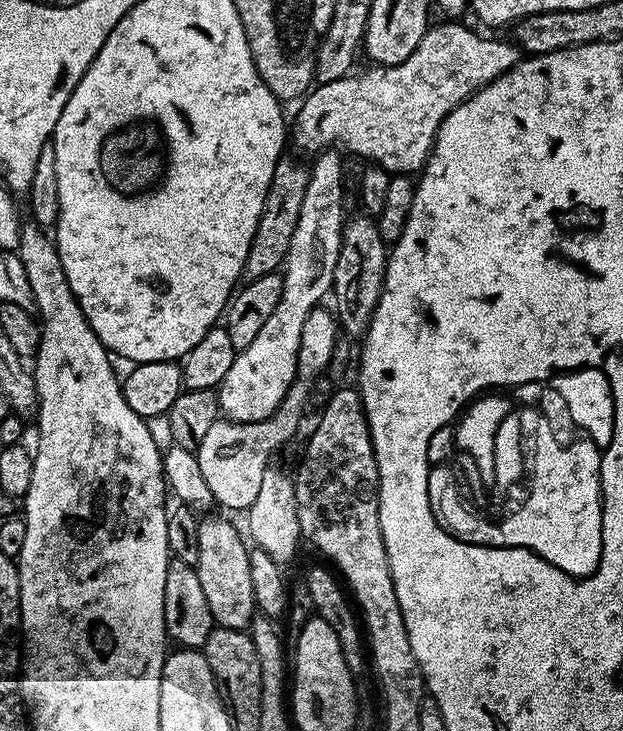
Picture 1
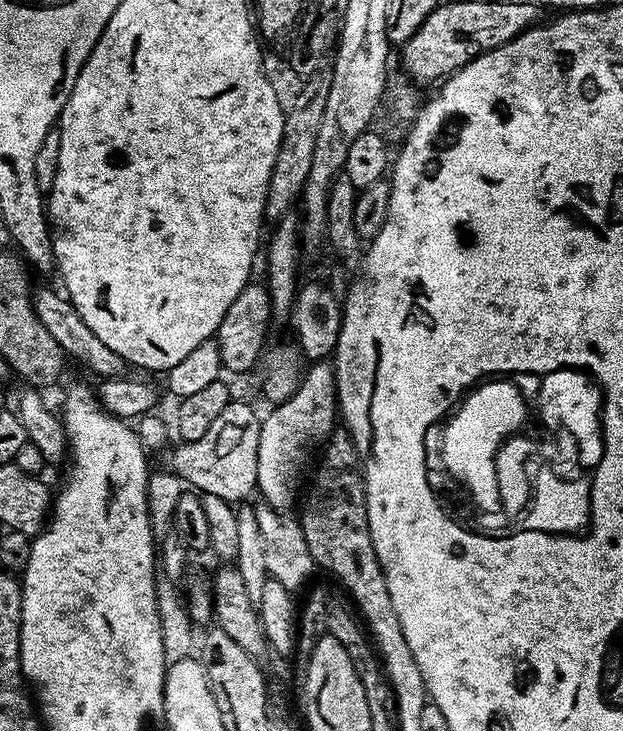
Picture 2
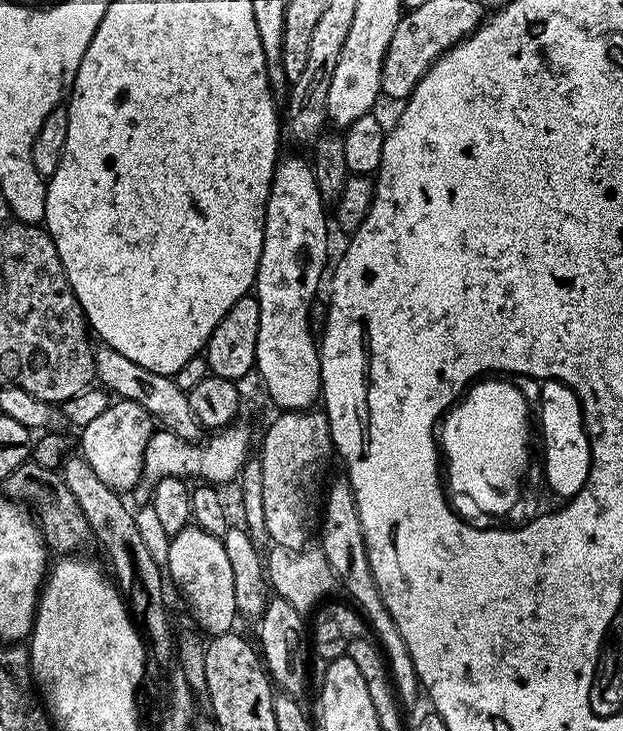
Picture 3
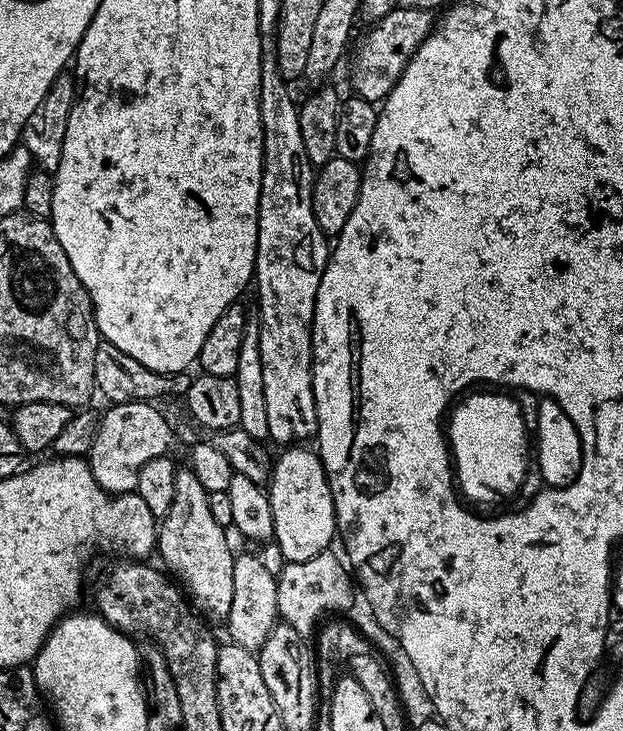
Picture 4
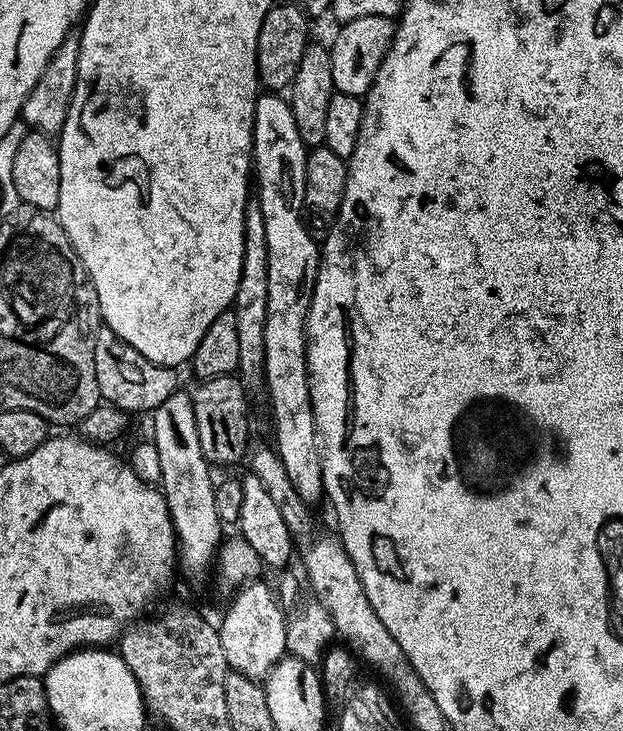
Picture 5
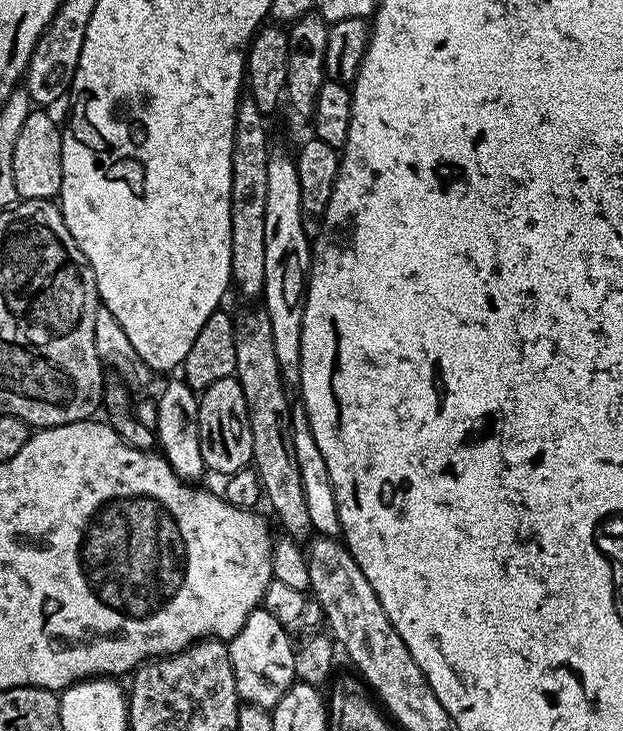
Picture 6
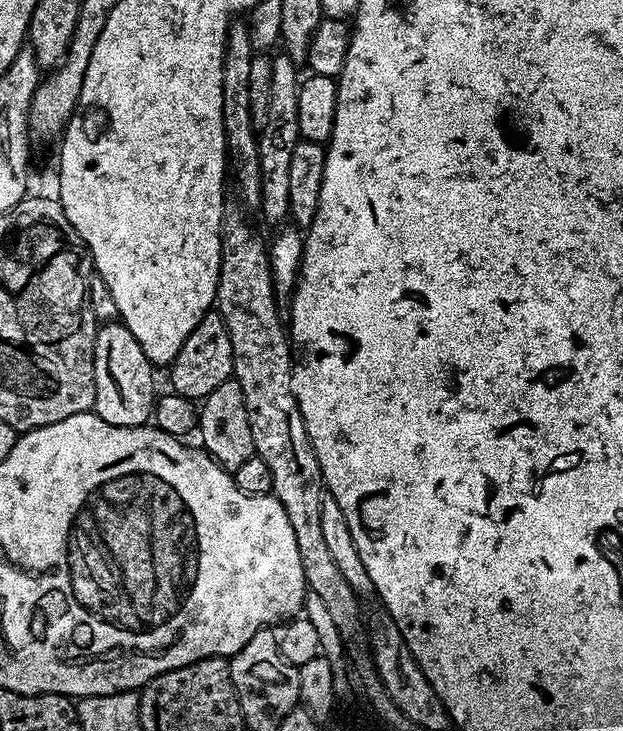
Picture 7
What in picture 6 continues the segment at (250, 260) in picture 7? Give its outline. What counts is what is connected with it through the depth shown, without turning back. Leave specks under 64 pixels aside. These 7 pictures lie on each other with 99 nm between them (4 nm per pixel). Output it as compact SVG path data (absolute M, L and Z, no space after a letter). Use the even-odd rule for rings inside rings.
M263 310L248 312L240 317L237 315L234 323L236 325L234 375L242 386L242 394L246 394L246 410L250 414L252 464L260 479L266 504L268 500L269 506L276 511L281 526L285 528L283 531L293 540L300 542L313 531L313 526L310 514L306 511L306 498L300 485L300 471L294 458L292 441L294 404L293 401L288 401L289 389L280 374L278 358L274 355L274 330L270 330L270 318Z

